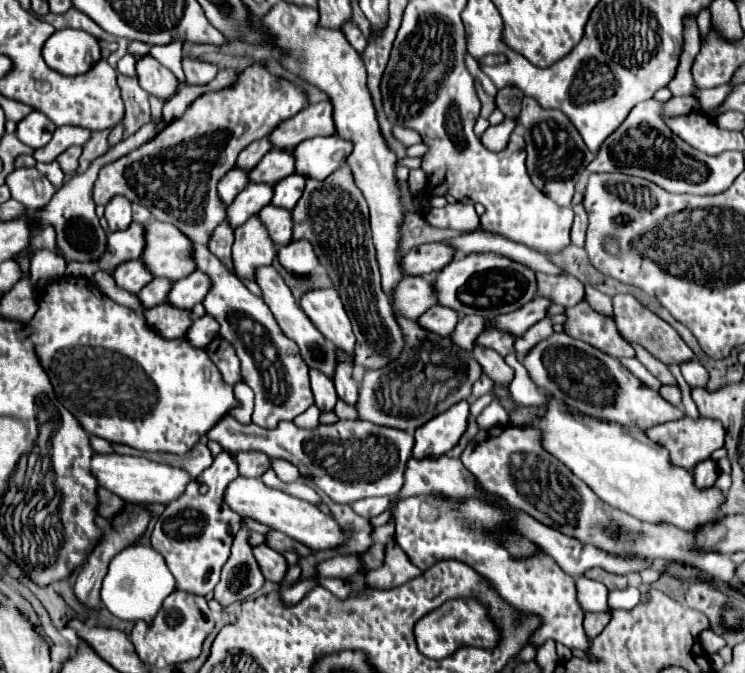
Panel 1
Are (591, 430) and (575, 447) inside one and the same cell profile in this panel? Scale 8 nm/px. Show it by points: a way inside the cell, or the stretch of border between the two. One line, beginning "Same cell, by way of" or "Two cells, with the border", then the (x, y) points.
Same cell, by way of (585, 440)

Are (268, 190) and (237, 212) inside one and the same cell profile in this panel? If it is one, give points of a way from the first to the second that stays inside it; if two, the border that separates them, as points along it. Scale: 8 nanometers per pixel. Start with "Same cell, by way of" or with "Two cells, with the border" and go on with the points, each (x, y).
Same cell, by way of (245, 196)

